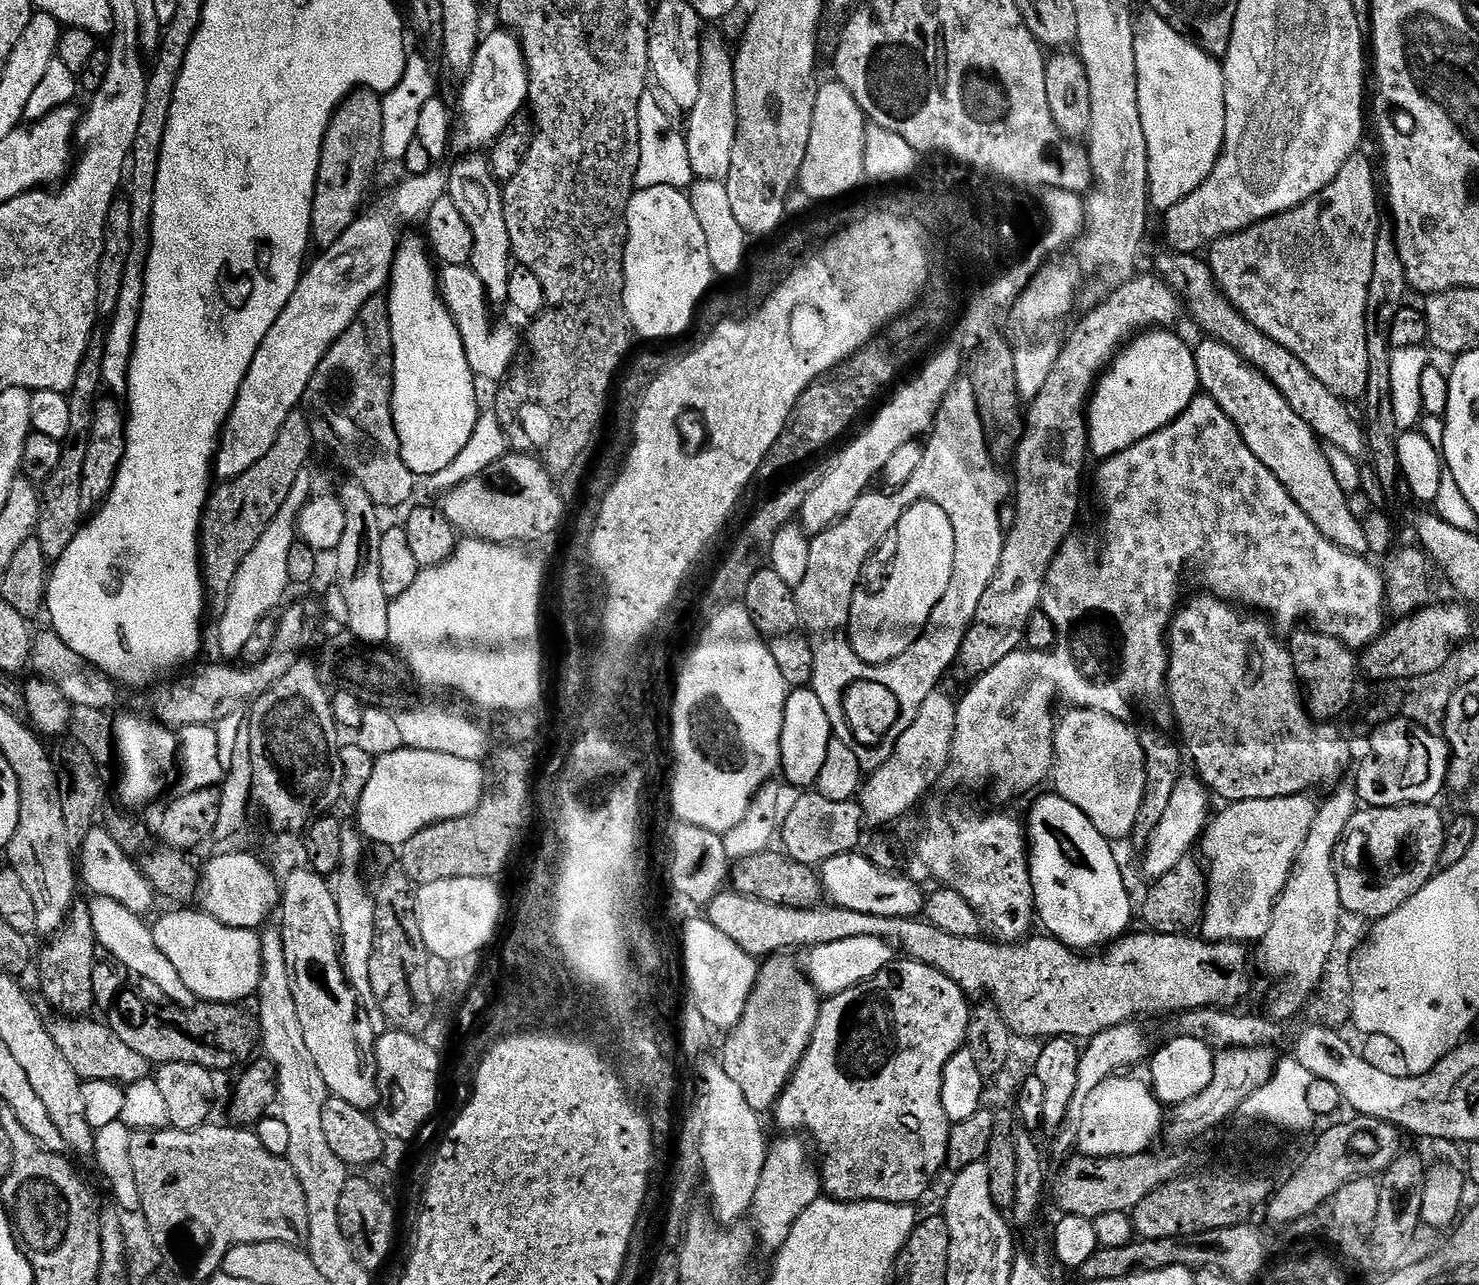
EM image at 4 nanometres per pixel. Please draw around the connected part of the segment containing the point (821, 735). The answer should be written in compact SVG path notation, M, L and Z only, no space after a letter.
M811 687L789 691L784 711L782 742L780 743L780 772L796 787L796 790L808 790L815 785L818 774L822 774L822 765L826 763L828 743L833 738L834 729L830 726L830 718L826 714L826 710L822 710L822 702L818 702L818 694L813 692Z

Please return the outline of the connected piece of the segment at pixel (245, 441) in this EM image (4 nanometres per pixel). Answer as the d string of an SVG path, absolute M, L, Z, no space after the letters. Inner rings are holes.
M444 170L424 172L402 181L392 192L392 208L380 204L373 212L365 211L334 246L323 249L321 256L305 267L294 294L290 294L290 302L286 302L286 310L278 314L278 322L262 338L262 346L258 346L258 354L254 354L254 362L250 362L250 370L238 390L234 410L224 423L214 465L215 475L219 479L221 476L221 481L235 480L246 474L254 462L266 458L286 418L301 407L318 362L326 358L330 346L352 325L358 310L387 289L396 249L402 241L400 220L404 224L423 221L430 206L447 190L448 173Z

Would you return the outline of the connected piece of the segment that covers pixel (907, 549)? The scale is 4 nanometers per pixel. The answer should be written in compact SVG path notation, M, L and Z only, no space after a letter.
M919 500L902 514L896 523L896 558L884 588L880 588L864 604L864 612L854 610L848 623L848 640L854 654L867 664L885 664L910 650L912 643L924 631L924 623L932 617L932 612L942 602L946 586L950 586L950 574L954 574L954 526L946 518L946 510L929 500Z

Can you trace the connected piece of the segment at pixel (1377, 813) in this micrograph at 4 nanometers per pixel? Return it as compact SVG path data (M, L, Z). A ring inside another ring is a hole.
M1403 804L1389 808L1361 807L1350 818L1346 830L1336 847L1336 878L1338 898L1345 913L1365 916L1368 922L1375 922L1394 914L1426 882L1430 882L1439 869L1439 854L1442 852L1446 817L1432 804Z

